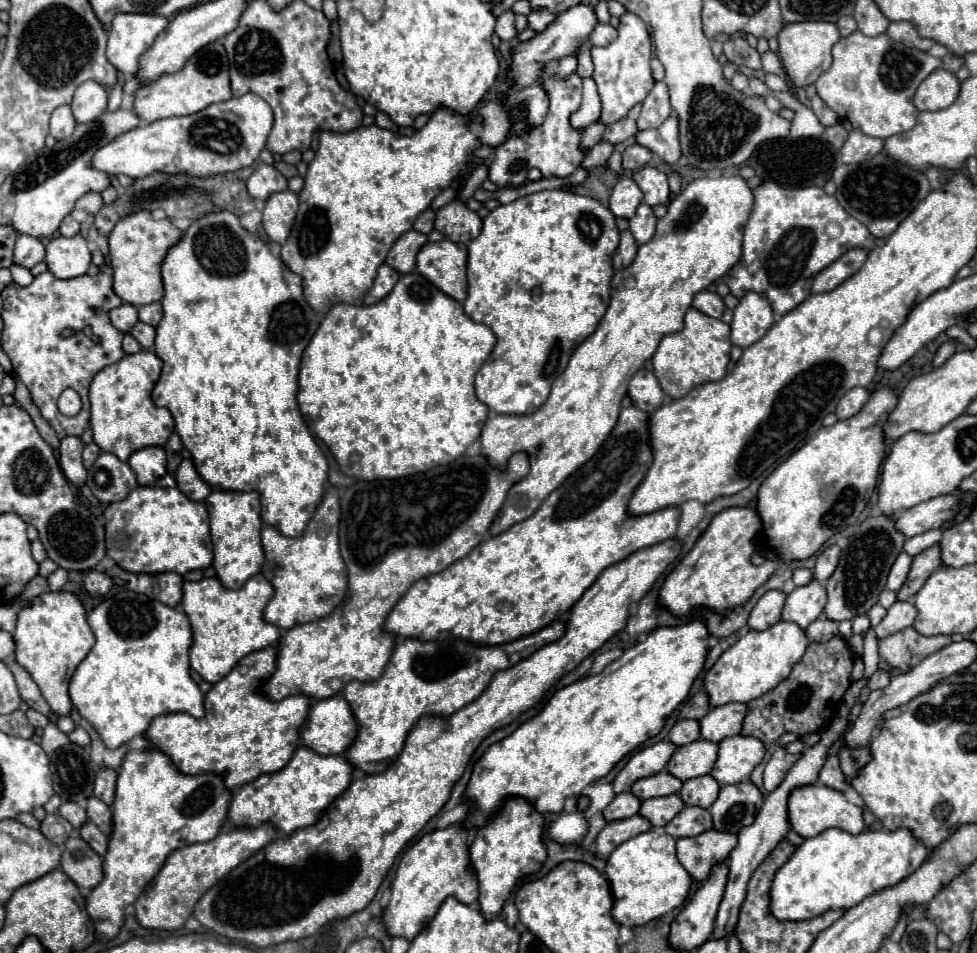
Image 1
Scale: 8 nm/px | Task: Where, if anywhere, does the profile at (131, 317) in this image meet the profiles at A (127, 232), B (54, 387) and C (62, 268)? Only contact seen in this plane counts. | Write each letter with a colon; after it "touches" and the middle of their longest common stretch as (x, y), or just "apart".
A: touches (130, 303)
B: touches (110, 319)
C: apart

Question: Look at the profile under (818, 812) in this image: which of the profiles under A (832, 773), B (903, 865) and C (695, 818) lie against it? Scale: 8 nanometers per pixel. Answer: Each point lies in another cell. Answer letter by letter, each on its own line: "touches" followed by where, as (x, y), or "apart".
A: touches (830, 787)
B: touches (836, 827)
C: apart

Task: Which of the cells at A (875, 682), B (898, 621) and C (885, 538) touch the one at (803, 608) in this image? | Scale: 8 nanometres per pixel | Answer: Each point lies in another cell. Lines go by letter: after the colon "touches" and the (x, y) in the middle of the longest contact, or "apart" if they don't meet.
A: apart
B: apart
C: touches (827, 598)

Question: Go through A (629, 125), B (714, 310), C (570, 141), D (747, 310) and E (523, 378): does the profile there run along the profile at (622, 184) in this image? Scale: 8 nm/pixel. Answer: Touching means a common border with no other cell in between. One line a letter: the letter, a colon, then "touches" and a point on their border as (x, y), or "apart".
A: apart
B: apart
C: apart
D: apart
E: touches (611, 211)

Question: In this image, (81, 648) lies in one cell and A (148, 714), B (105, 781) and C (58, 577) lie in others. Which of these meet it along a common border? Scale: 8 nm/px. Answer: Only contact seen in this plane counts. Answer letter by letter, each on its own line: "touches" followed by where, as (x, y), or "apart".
A: touches (82, 660)
B: apart
C: touches (55, 590)

